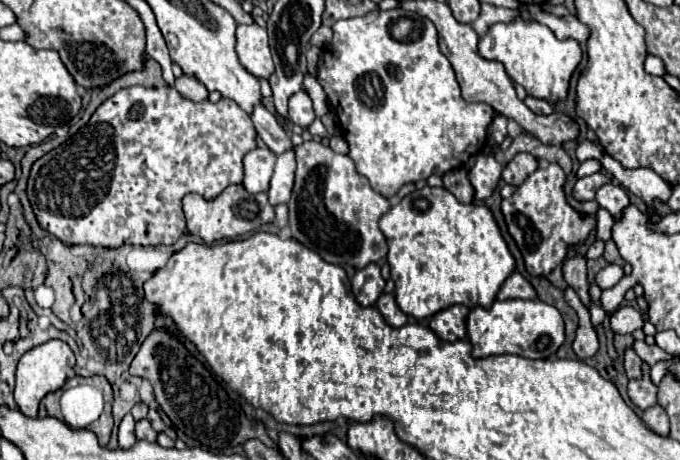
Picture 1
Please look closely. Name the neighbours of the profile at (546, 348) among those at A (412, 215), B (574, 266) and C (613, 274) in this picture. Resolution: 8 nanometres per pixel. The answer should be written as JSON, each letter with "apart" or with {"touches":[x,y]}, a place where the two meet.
{"A":{"touches":[483,305]},"B":"apart","C":"apart"}

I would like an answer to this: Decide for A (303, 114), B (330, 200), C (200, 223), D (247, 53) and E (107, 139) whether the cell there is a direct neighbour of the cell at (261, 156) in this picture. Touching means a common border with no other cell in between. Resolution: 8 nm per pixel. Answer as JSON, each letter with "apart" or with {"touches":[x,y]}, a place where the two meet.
{"A":"apart","B":{"touches":[272,151]},"C":{"touches":[252,192]},"D":"apart","E":{"touches":[242,162]}}

